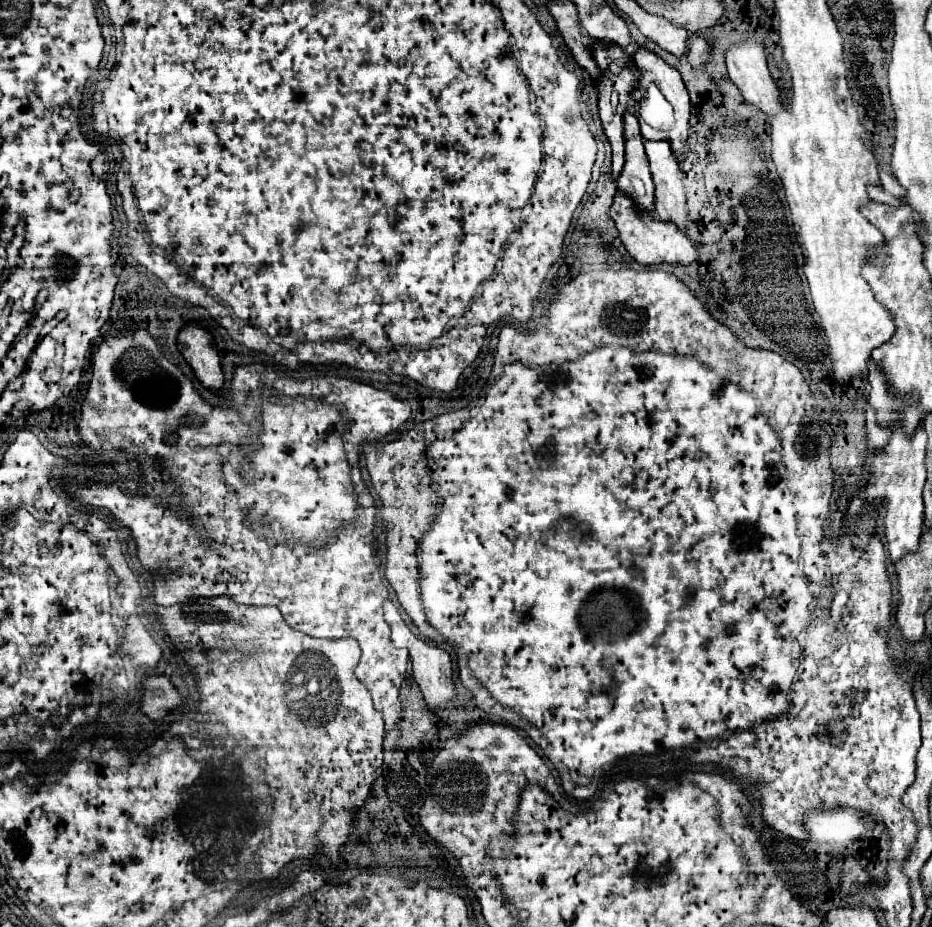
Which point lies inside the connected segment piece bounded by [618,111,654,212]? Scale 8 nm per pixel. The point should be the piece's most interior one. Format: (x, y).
(635, 179)

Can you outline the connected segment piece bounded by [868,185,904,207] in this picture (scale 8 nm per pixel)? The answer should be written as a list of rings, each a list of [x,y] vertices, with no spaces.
[[[870,185],[870,187],[868,187],[868,195],[870,195],[872,201],[884,203],[884,205],[890,205],[890,207],[900,207],[900,205],[904,205],[902,199],[896,199],[896,197],[888,195],[880,185]]]

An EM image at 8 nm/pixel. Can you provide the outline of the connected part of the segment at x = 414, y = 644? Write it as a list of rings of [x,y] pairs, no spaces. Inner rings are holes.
[[[386,599],[384,601],[384,617],[386,621],[390,623],[392,627],[392,641],[396,647],[406,647],[410,651],[410,659],[412,659],[412,675],[414,675],[414,681],[418,683],[426,703],[432,707],[432,711],[440,711],[444,705],[448,705],[448,701],[454,699],[454,683],[452,683],[452,663],[450,663],[450,655],[448,651],[440,649],[440,647],[434,647],[434,645],[428,645],[426,641],[418,639],[410,629],[408,625],[404,623],[398,607]]]

